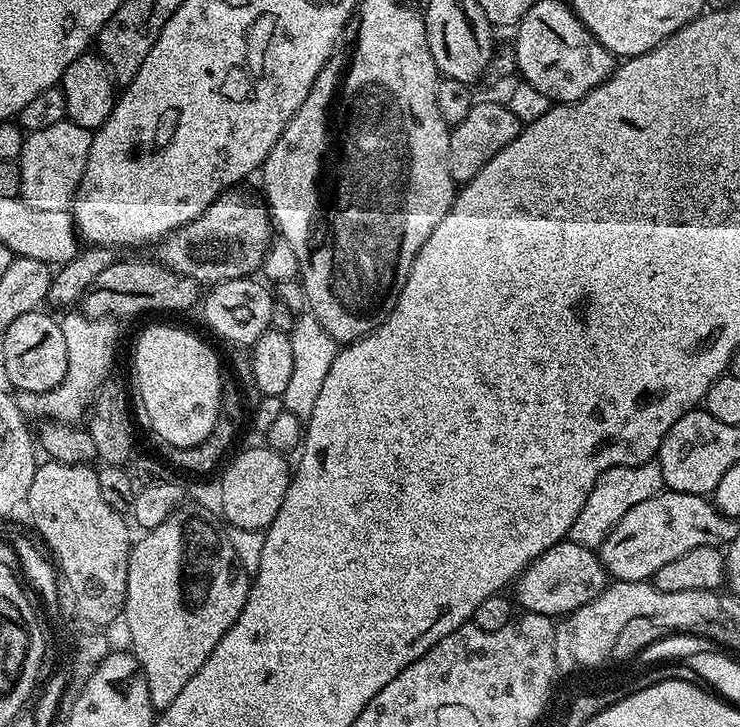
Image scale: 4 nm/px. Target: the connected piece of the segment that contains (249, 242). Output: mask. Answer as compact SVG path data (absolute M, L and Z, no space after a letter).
M240 191L221 192L217 200L210 202L210 206L206 206L206 210L198 214L198 218L168 233L159 241L160 249L157 250L155 259L179 276L190 278L200 286L220 284L224 280L243 280L259 273L264 267L268 246L274 239L274 225L267 203L259 195L251 196L248 192Z

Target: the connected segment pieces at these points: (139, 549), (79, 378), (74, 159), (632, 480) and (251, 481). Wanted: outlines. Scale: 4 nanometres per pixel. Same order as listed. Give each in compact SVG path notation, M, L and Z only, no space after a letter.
M181 503L180 507L174 510L174 514L170 514L170 518L166 518L166 522L162 522L162 526L147 529L141 535L144 537L141 540L139 537L133 543L132 550L128 554L126 598L124 599L122 620L128 623L128 636L132 639L130 651L139 662L140 669L144 671L146 686L150 690L150 702L153 709L156 710L163 710L166 706L170 706L170 702L174 702L174 698L178 698L178 694L182 694L182 686L186 686L186 682L190 682L190 678L194 678L194 674L198 674L198 670L202 670L202 662L206 662L206 658L210 658L214 646L218 646L218 642L222 642L226 630L230 630L230 626L234 626L238 614L242 614L242 606L246 602L250 587L249 573L245 572L244 567L238 562L238 558L234 554L234 546L230 542L225 525L218 519L217 513L213 509L212 513L210 509L203 508L200 504L188 503Z
M80 310L65 311L60 320L60 329L62 338L66 338L66 374L62 382L48 392L25 395L23 411L29 417L49 416L47 419L52 422L79 421L76 419L89 411L97 389L109 379L108 371L116 360L116 324L117 321L112 318L85 316Z
M65 118L44 130L27 133L18 161L21 172L19 199L34 210L69 211L90 154L93 133Z
M659 463L639 464L637 468L611 468L598 478L594 490L590 490L590 498L586 498L586 506L574 518L574 526L570 526L567 539L578 542L582 546L596 550L600 543L614 530L614 526L626 514L626 510L634 510L638 502L646 502L646 498L654 498L664 488L662 470Z
M267 446L248 448L234 456L223 465L219 473L219 515L233 528L264 532L274 522L274 514L282 510L282 498L286 498L290 479L290 464L284 461L287 460L285 453L275 452Z

